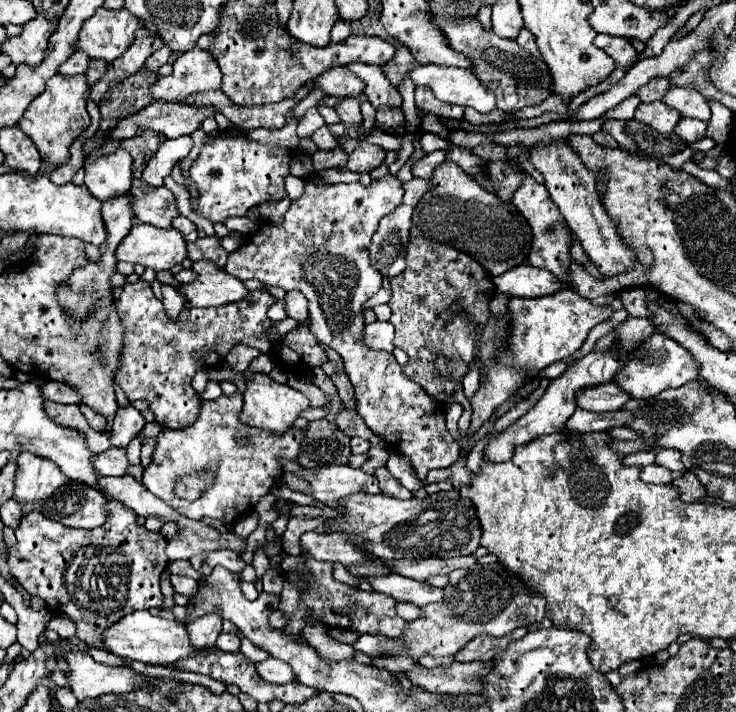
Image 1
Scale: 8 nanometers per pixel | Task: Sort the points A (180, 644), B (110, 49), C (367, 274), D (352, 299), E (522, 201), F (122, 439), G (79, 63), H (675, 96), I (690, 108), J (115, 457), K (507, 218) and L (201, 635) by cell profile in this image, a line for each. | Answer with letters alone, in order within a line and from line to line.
A
B
C D
E
F
G
H I
J
K
L

